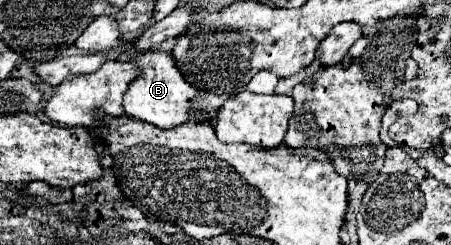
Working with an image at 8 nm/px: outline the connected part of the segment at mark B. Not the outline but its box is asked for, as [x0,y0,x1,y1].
[123,50,235,128]

